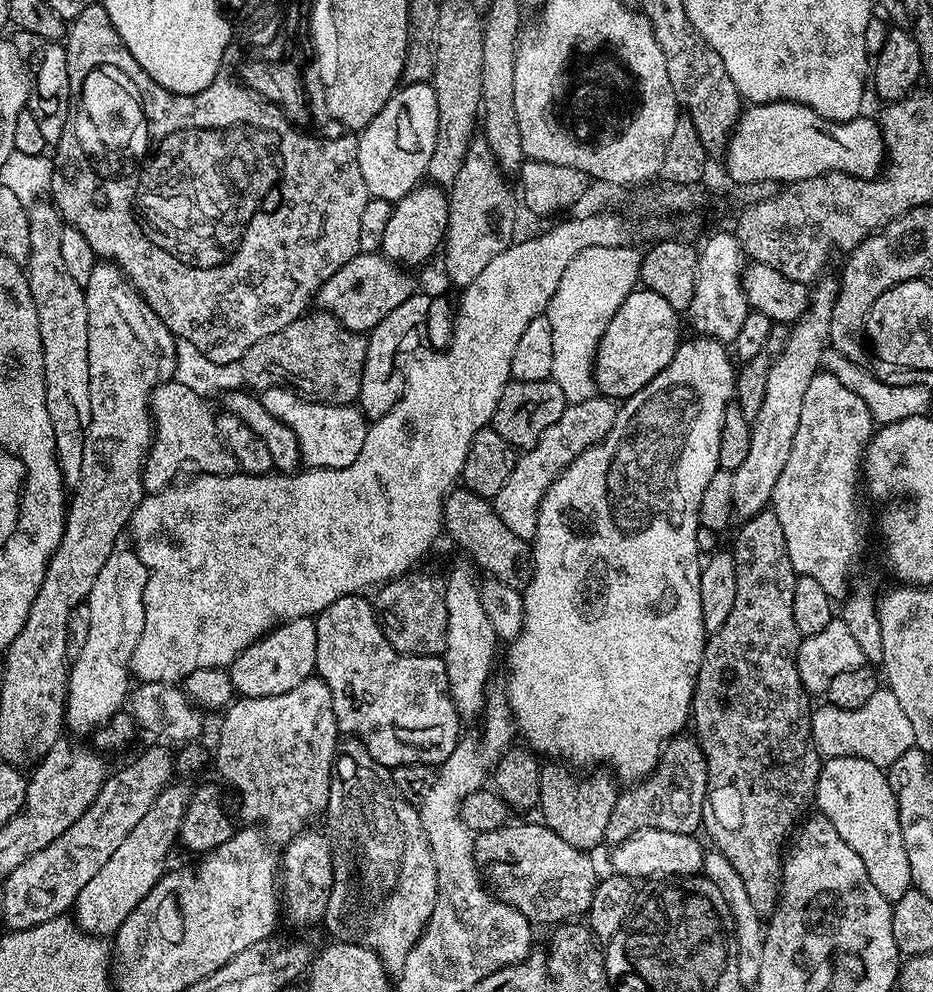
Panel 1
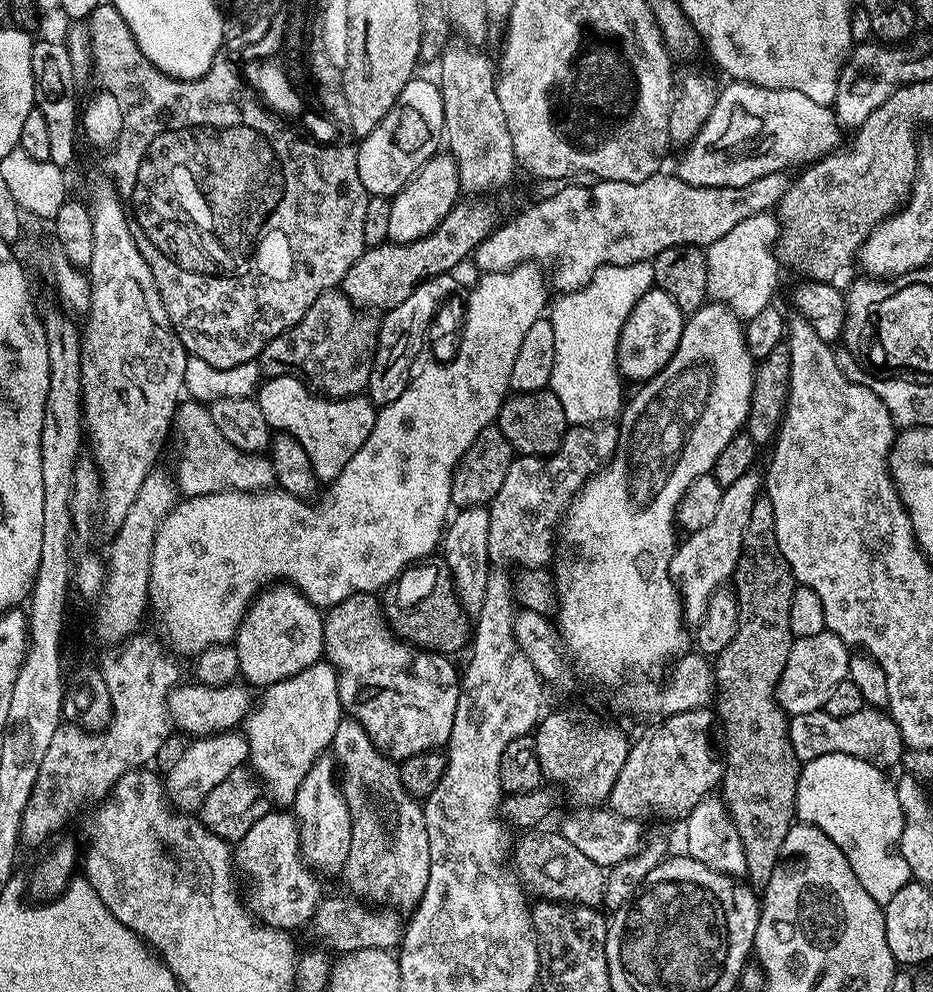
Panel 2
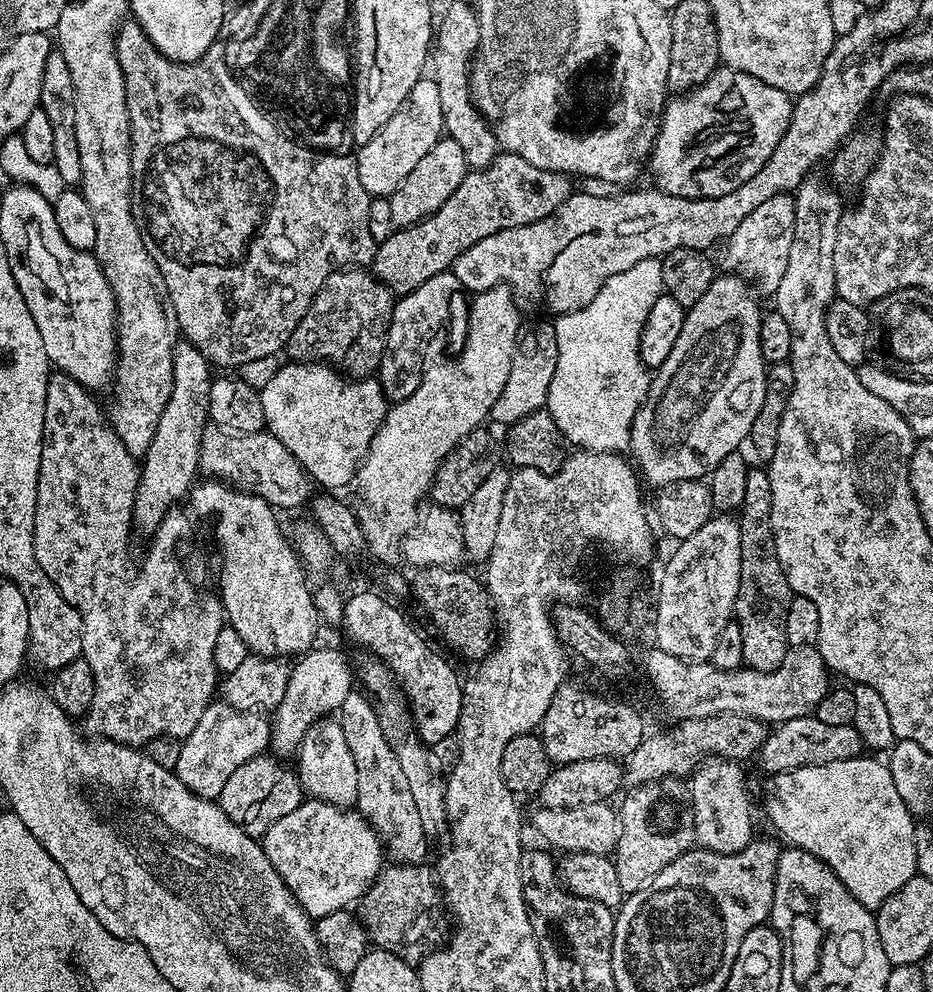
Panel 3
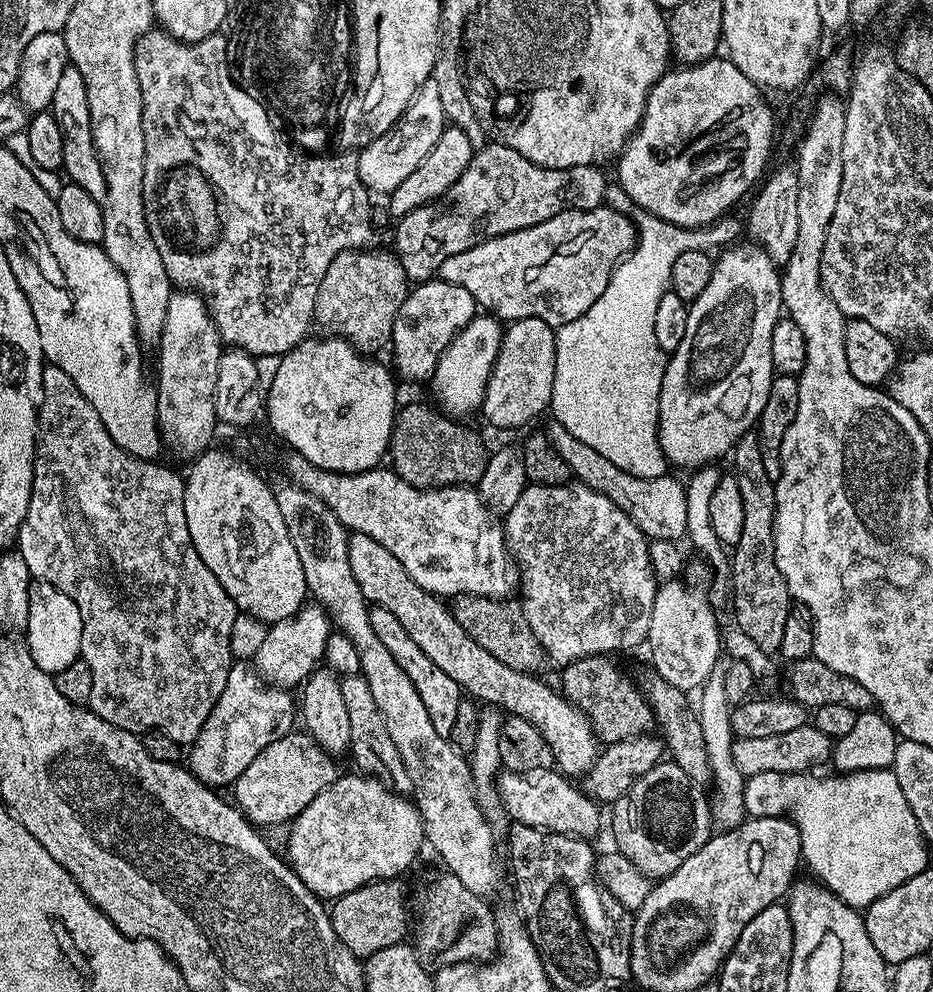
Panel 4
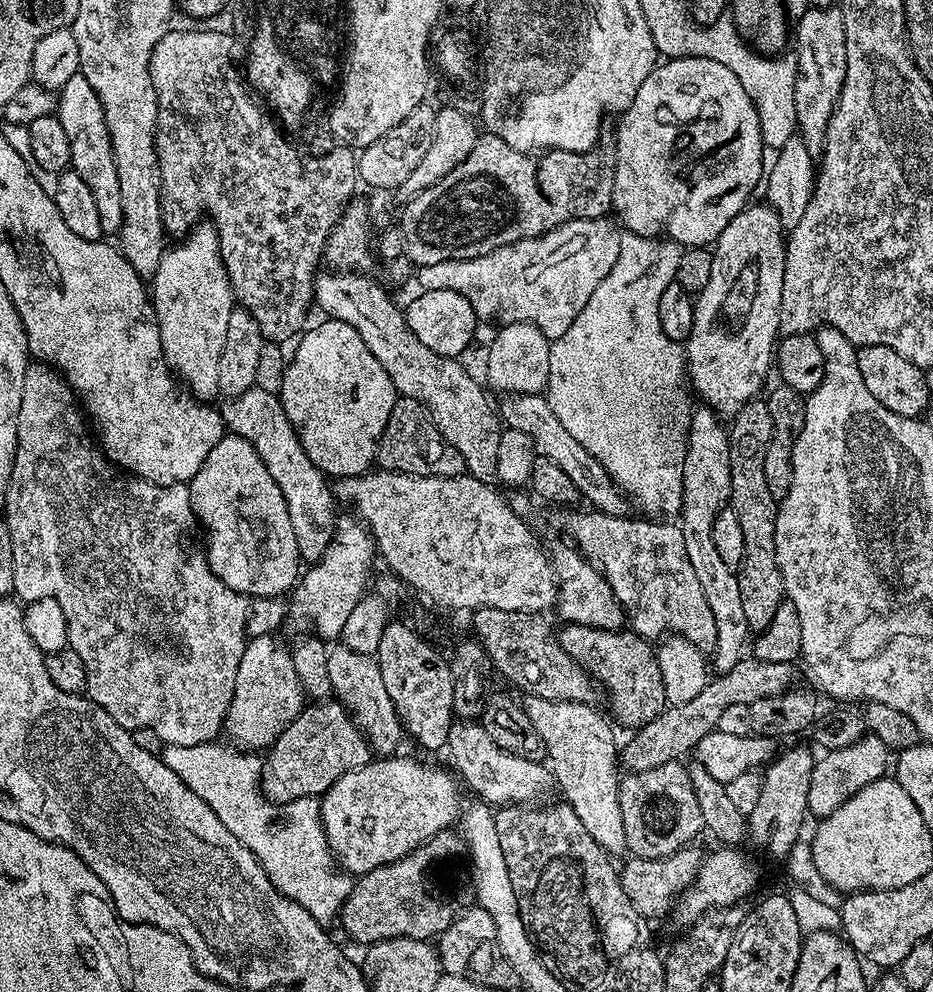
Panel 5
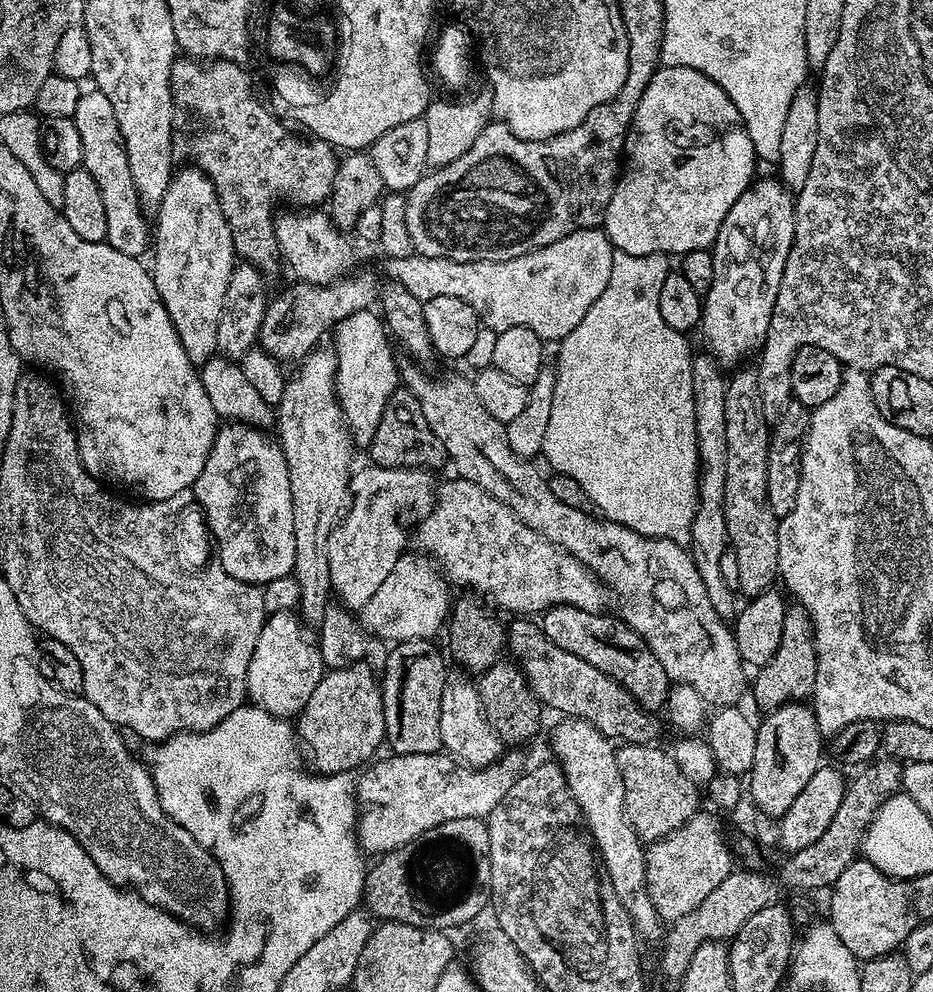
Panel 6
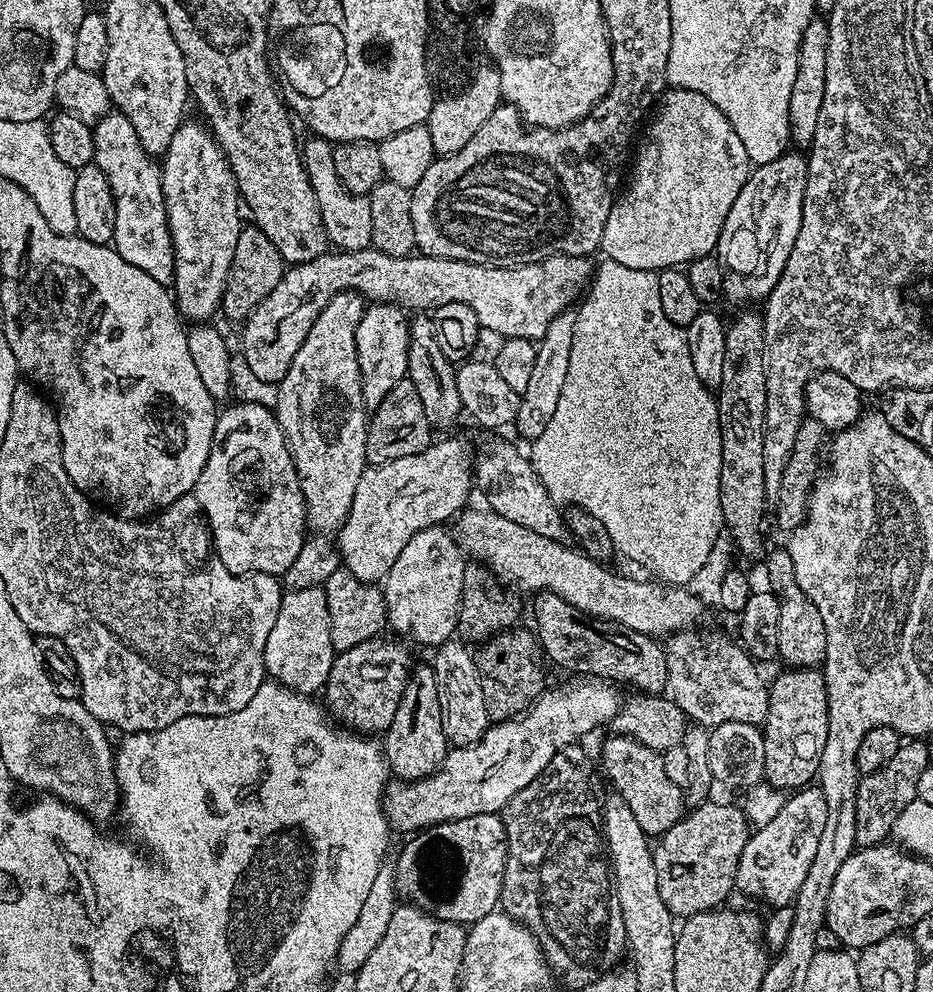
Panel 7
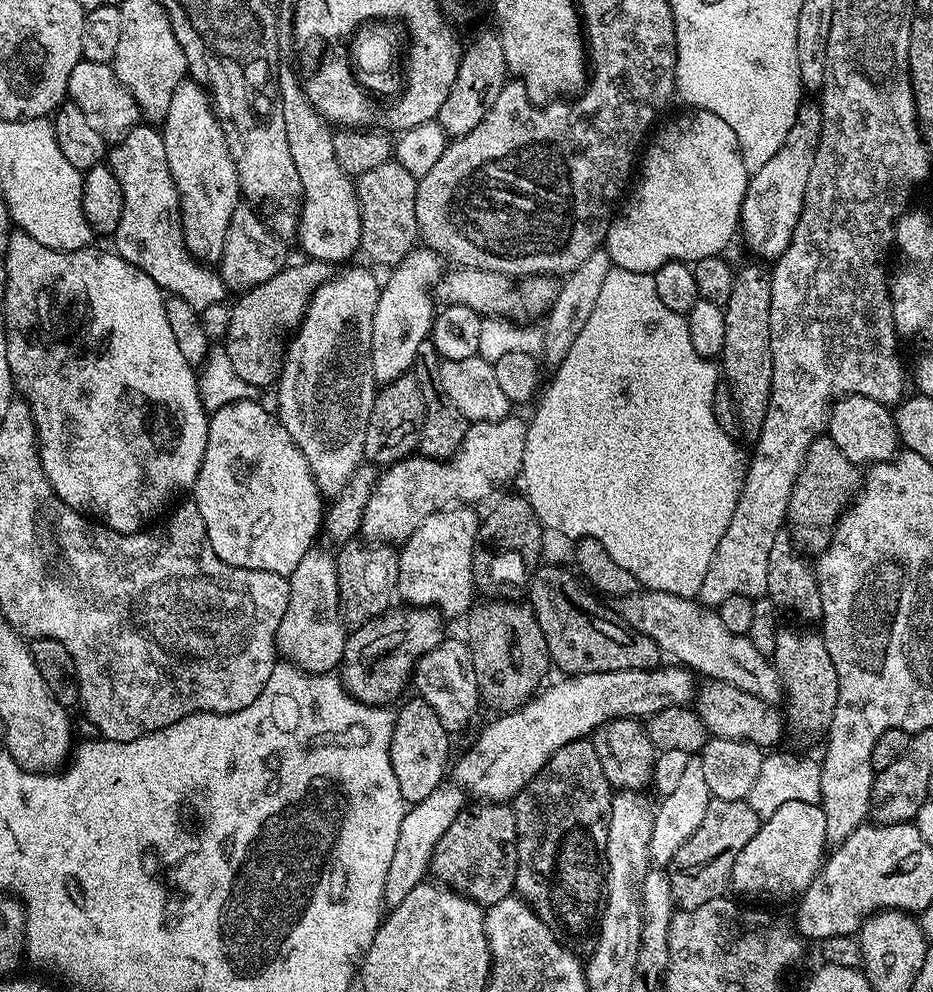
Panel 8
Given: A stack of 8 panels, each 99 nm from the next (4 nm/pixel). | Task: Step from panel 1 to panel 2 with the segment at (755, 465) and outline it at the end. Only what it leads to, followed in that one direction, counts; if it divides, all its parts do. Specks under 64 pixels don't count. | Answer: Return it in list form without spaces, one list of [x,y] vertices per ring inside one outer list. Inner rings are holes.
[[[751,470],[723,487],[724,493],[718,502],[715,517],[706,527],[697,532],[687,533],[677,543],[676,553],[670,564],[672,579],[680,591],[680,601],[684,603],[684,618],[689,625],[695,626],[706,614],[706,606],[716,592],[736,575],[738,558],[742,554],[742,534],[750,523],[750,510],[762,494],[762,476]]]

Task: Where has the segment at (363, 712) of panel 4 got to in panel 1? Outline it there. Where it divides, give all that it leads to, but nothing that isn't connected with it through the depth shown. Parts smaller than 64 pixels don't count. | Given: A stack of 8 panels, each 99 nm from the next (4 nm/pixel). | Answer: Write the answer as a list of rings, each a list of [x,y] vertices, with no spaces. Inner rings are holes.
[[[344,738],[338,744],[338,755],[332,774],[332,785],[328,791],[327,816],[329,828],[327,828],[327,831],[330,833],[330,843],[332,845],[333,885],[330,886],[329,901],[326,902],[322,924],[328,927],[328,932],[332,935],[329,937],[346,944],[360,944],[363,948],[369,948],[371,952],[378,954],[378,958],[384,964],[384,968],[388,973],[399,974],[404,968],[408,957],[412,955],[414,949],[421,943],[428,926],[428,920],[434,914],[434,906],[436,905],[438,878],[436,877],[434,858],[430,854],[430,842],[422,830],[419,807],[413,801],[402,798],[402,794],[398,794],[396,783],[392,777],[392,769],[382,766],[382,762],[378,762],[370,754],[370,750],[366,750],[366,746],[362,741],[355,738]]]

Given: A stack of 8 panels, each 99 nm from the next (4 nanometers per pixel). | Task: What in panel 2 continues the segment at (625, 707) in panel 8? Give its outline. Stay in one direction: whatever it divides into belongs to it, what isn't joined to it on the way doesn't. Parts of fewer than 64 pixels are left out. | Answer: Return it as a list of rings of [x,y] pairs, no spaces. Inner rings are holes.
[[[269,810],[235,845],[234,860],[239,871],[244,872],[252,879],[252,900],[251,907],[255,915],[272,928],[282,928],[285,930],[297,930],[309,923],[312,915],[316,912],[316,907],[320,905],[322,893],[320,893],[321,877],[313,869],[308,867],[304,856],[300,852],[300,826],[296,822],[295,815],[288,810]]]

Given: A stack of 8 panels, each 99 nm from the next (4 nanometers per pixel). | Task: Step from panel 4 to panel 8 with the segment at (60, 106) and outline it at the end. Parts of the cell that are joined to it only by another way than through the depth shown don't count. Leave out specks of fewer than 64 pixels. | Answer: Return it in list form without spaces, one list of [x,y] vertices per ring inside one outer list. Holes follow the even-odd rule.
[[[141,122],[111,145],[106,156],[118,186],[122,186],[122,222],[114,233],[114,251],[126,262],[138,266],[165,293],[190,302],[198,310],[212,308],[226,293],[224,279],[219,271],[207,263],[195,260],[184,241],[180,217],[180,195],[170,174],[170,162],[166,162],[164,133],[159,127]]]

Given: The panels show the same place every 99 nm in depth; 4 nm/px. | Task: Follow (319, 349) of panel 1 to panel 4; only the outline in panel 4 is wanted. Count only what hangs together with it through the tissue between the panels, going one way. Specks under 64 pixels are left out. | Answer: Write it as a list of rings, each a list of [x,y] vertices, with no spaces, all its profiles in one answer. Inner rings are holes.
[[[353,250],[338,254],[334,262],[330,262],[330,270],[326,270],[326,278],[322,278],[322,286],[318,286],[316,305],[314,306],[314,324],[321,328],[323,335],[328,338],[339,337],[352,345],[357,352],[376,354],[379,348],[387,349],[392,338],[394,318],[406,302],[410,291],[408,275],[402,270],[400,260],[391,251],[376,252],[377,250]]]

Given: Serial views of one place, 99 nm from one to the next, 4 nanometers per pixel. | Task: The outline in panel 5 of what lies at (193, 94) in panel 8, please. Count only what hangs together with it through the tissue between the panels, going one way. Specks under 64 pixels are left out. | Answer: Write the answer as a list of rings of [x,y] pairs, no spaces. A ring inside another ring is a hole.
[[[200,222],[196,227],[183,237],[179,242],[167,249],[164,257],[160,260],[160,265],[155,275],[150,278],[150,295],[152,298],[152,309],[156,311],[156,321],[158,322],[158,330],[162,338],[162,350],[164,351],[164,360],[168,367],[172,369],[172,375],[187,391],[190,393],[192,399],[199,402],[212,402],[212,399],[217,399],[220,396],[220,387],[218,386],[218,361],[222,359],[222,346],[226,346],[226,326],[230,326],[230,314],[234,307],[234,297],[232,295],[232,287],[228,281],[228,275],[224,269],[224,263],[220,257],[220,239],[216,233],[215,228],[211,223]]]

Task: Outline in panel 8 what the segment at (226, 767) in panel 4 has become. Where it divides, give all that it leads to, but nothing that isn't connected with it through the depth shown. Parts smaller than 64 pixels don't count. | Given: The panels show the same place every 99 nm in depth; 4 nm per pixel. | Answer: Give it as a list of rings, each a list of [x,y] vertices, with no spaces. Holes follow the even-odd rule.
[[[313,546],[288,577],[290,602],[286,602],[286,614],[282,614],[282,622],[278,626],[276,650],[287,663],[304,672],[332,674],[340,667],[346,625],[340,618],[336,557],[320,547]]]

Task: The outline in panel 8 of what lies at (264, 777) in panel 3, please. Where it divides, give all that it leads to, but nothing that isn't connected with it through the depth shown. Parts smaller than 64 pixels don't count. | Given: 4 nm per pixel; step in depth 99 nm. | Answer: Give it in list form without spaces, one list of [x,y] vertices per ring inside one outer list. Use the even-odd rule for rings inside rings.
[[[389,607],[381,616],[353,627],[344,641],[338,669],[340,682],[349,696],[363,704],[388,706],[393,703],[391,700],[399,701],[405,695],[404,687],[407,684],[409,687],[413,679],[416,663],[446,638],[445,617],[435,607],[396,607]]]

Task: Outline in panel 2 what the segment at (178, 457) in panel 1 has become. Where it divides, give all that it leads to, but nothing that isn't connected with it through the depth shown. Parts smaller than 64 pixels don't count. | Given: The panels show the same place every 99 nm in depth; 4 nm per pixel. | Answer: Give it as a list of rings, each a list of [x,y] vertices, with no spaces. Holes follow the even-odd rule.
[[[188,398],[177,407],[174,440],[175,436],[180,461],[176,464],[174,479],[177,489],[185,497],[214,492],[262,492],[276,484],[271,459],[259,452],[243,452],[238,446],[226,442],[201,401]]]

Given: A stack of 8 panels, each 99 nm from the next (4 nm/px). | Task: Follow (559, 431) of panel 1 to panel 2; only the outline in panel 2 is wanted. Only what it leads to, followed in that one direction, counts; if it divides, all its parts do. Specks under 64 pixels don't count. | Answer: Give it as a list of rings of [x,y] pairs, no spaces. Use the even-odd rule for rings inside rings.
[[[612,422],[599,424],[581,424],[569,427],[562,438],[558,450],[553,456],[521,456],[513,459],[510,470],[506,470],[506,478],[502,482],[502,490],[494,494],[491,504],[487,505],[490,518],[490,534],[488,535],[488,563],[493,569],[508,568],[516,564],[520,568],[543,568],[554,560],[554,545],[558,540],[557,525],[568,511],[572,497],[579,492],[592,473],[601,467],[602,462],[611,460],[616,453],[616,443],[620,437],[619,427]]]

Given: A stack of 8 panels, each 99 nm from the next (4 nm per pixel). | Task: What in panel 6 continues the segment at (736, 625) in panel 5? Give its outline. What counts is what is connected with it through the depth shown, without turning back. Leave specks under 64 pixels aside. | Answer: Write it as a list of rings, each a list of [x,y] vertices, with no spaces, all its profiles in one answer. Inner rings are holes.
[[[697,351],[692,357],[692,381],[694,382],[694,426],[696,427],[696,445],[700,459],[700,485],[698,494],[700,504],[696,508],[696,517],[692,523],[690,551],[698,574],[706,586],[710,606],[726,622],[736,619],[738,603],[737,593],[722,578],[719,562],[729,547],[726,518],[724,517],[724,495],[726,494],[726,390],[728,381],[725,369],[716,361],[716,357],[707,351]]]

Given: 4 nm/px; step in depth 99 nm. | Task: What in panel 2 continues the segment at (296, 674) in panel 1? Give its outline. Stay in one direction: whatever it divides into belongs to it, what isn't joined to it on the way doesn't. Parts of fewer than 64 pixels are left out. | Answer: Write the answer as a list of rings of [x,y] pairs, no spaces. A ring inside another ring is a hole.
[[[277,582],[265,588],[244,613],[234,647],[243,681],[256,690],[269,688],[271,684],[321,663],[324,656],[324,616],[321,609],[311,604],[297,588],[287,582]]]

